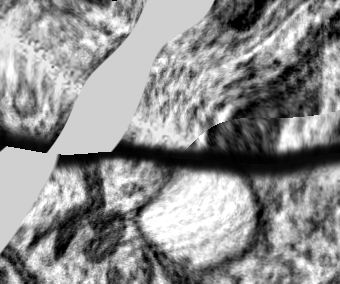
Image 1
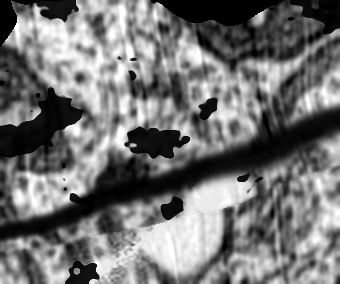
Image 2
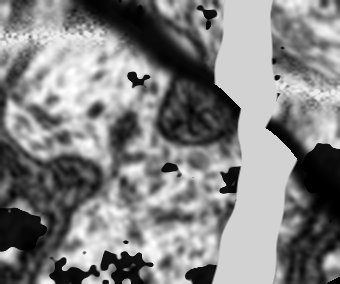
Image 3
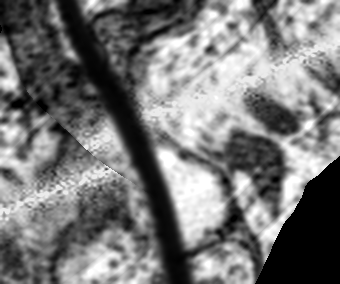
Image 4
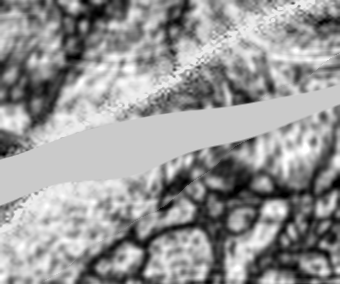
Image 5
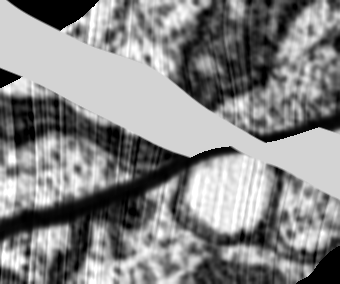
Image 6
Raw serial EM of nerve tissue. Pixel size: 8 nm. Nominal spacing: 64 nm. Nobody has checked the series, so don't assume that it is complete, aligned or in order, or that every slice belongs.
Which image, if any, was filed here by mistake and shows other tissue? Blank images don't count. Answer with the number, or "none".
5

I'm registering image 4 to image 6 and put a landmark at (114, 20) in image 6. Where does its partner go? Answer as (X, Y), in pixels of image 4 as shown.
(13, 113)

